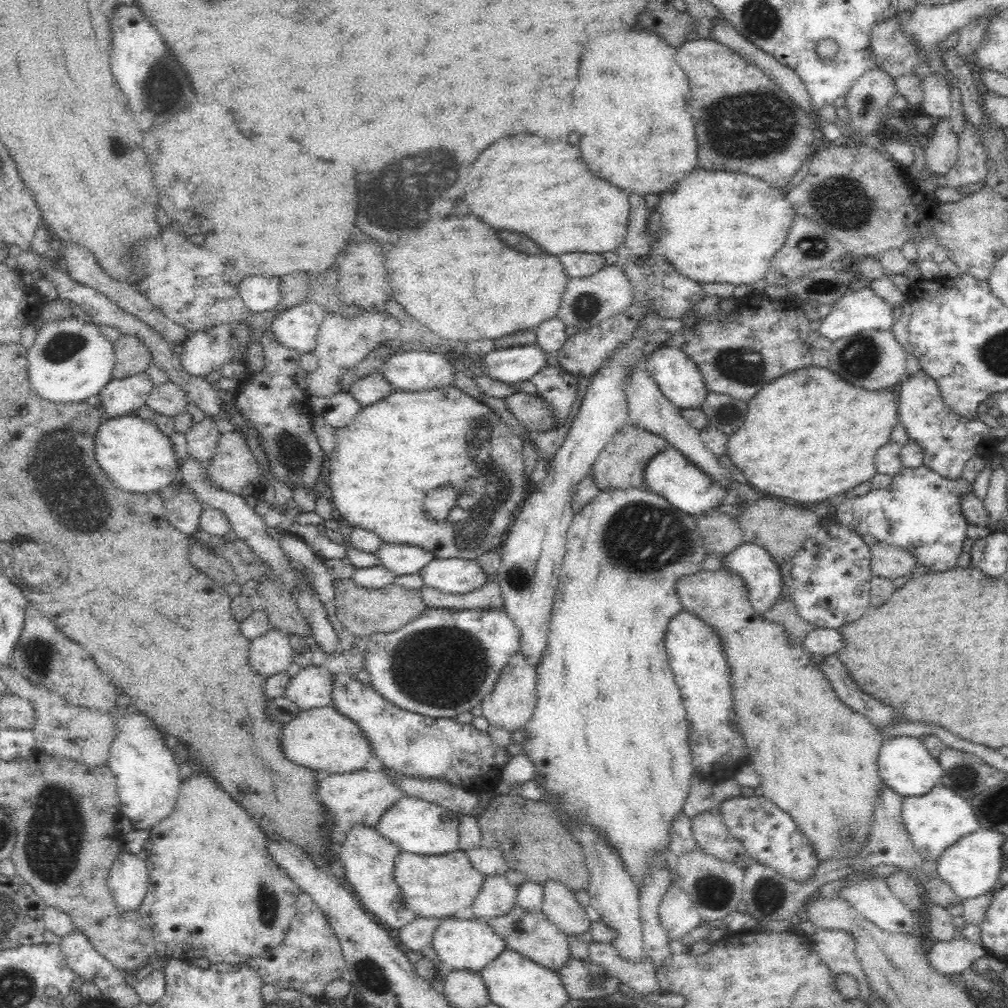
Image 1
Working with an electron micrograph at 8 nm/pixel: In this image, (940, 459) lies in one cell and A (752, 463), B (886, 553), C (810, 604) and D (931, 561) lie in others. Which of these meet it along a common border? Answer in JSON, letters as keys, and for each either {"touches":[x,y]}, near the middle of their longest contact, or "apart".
{"A":{"touches":[897,404]},"B":"apart","C":"apart","D":{"touches":[939,473]}}

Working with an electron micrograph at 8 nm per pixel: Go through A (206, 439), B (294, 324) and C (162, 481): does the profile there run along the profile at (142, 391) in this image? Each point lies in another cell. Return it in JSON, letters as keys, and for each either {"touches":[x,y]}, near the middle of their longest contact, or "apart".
{"A":"apart","B":"apart","C":{"touches":[121,415]}}

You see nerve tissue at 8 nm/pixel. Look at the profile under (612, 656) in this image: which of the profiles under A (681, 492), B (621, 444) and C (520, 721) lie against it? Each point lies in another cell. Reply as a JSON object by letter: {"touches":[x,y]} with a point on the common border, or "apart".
{"A":{"touches":[668,502]},"B":{"touches":[622,490]},"C":{"touches":[536,696]}}

